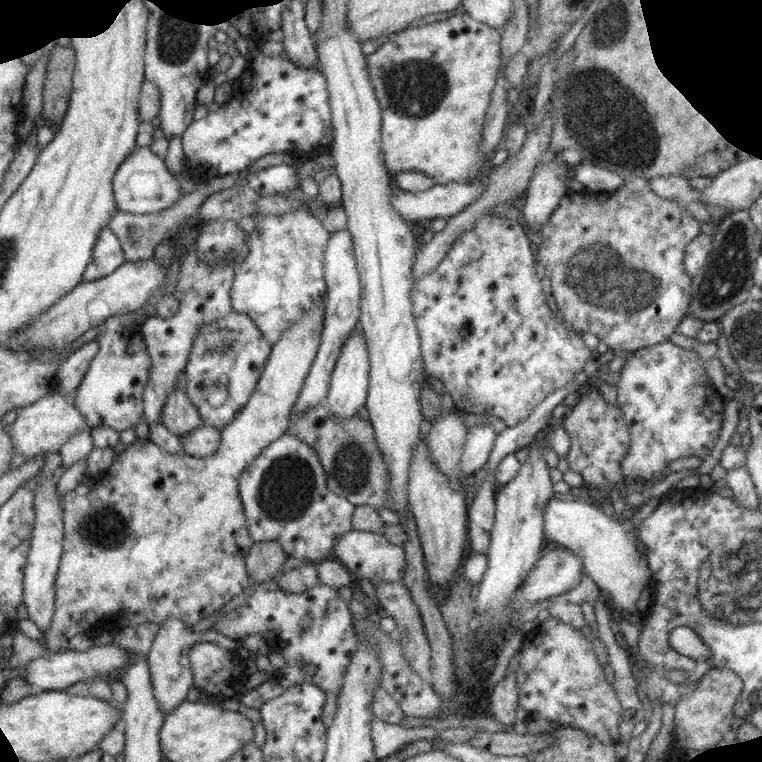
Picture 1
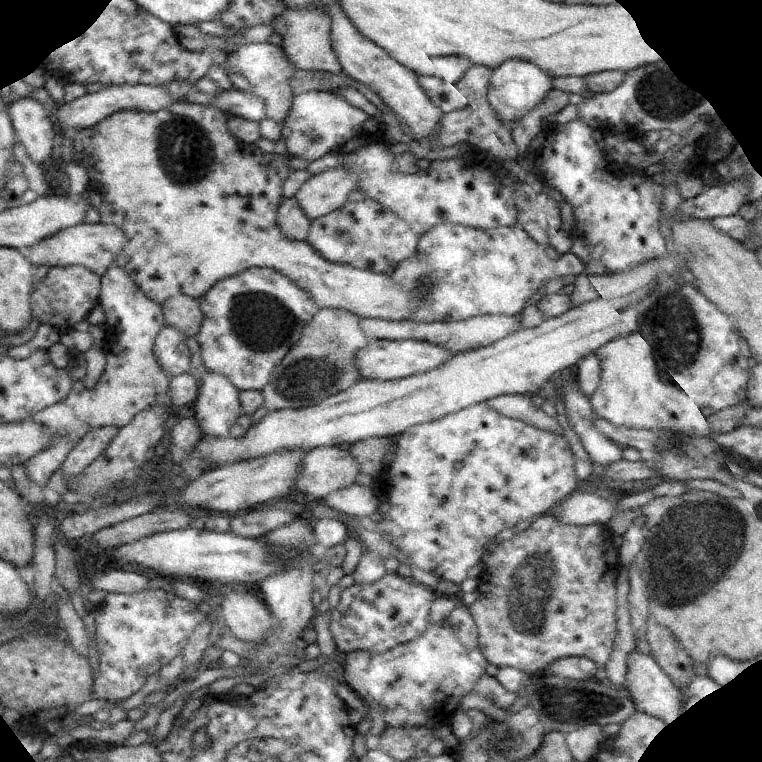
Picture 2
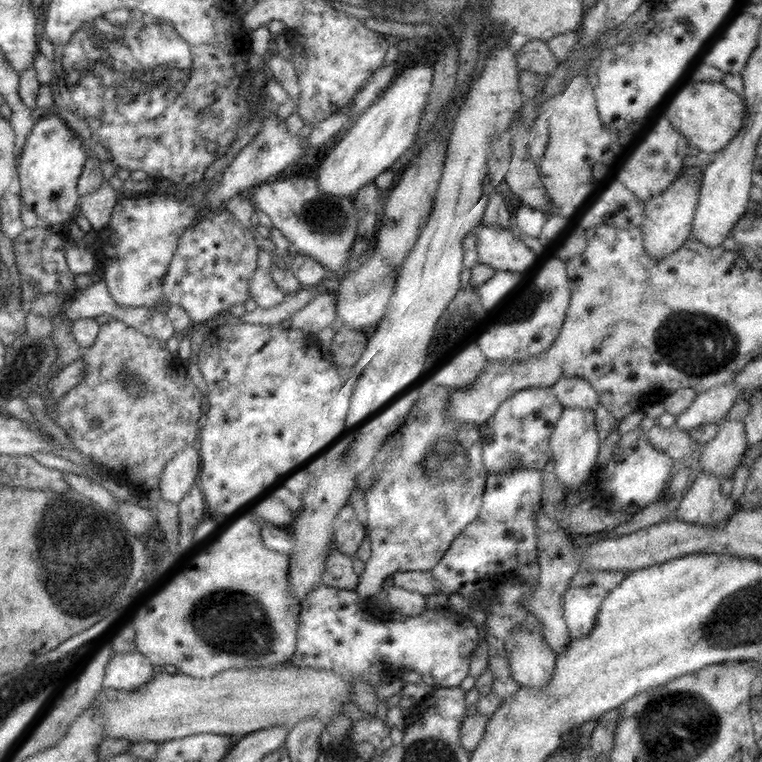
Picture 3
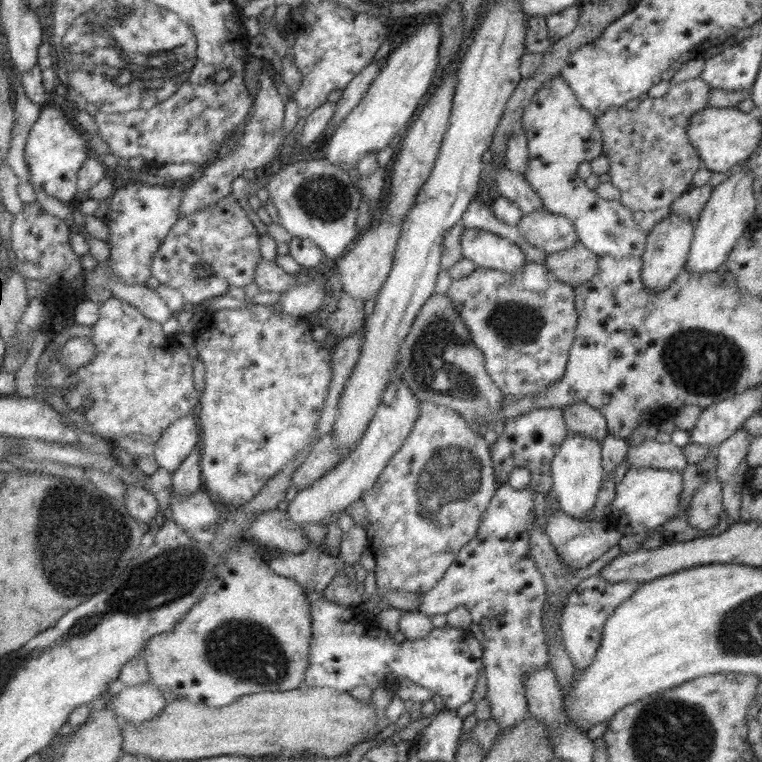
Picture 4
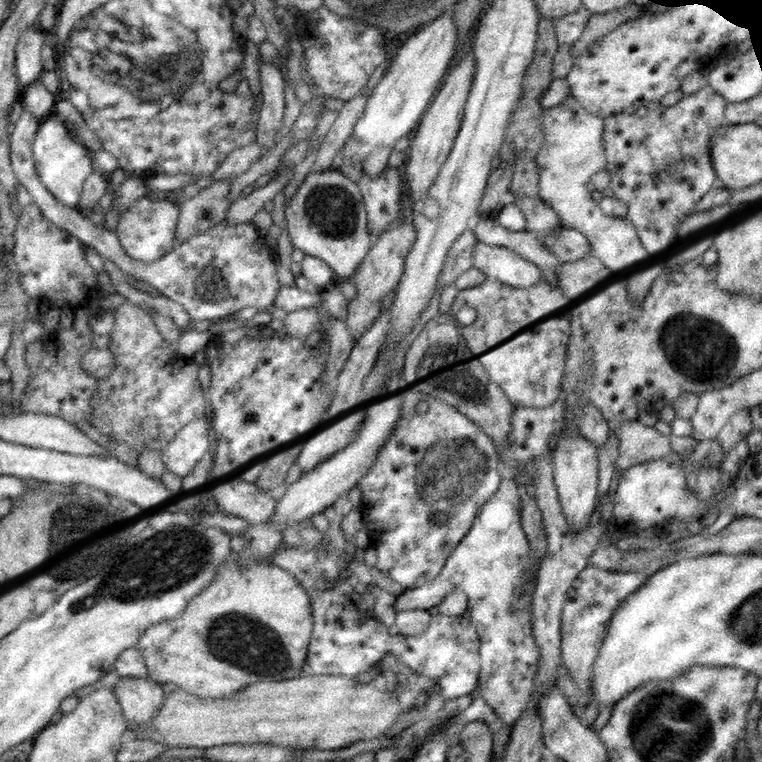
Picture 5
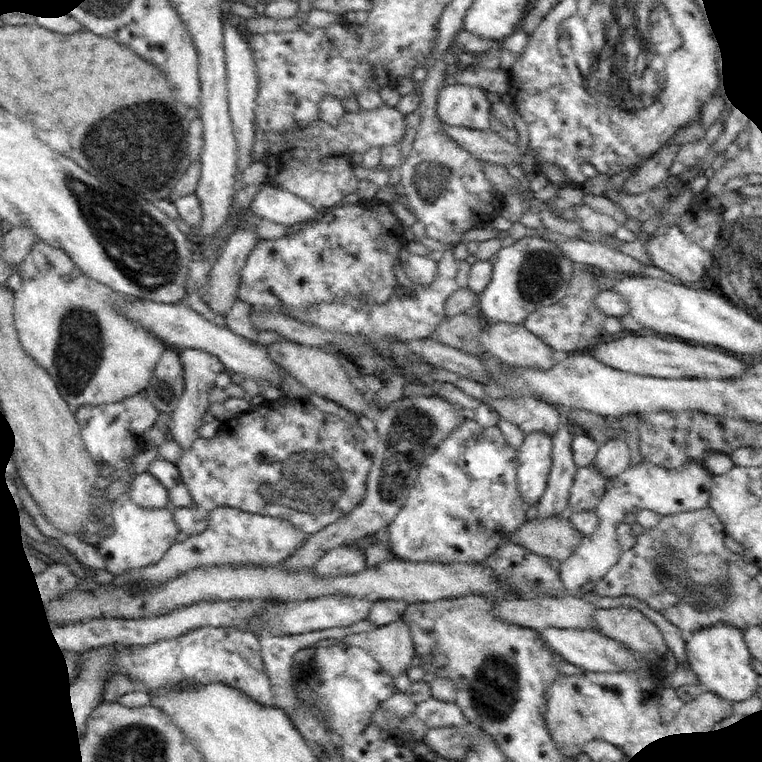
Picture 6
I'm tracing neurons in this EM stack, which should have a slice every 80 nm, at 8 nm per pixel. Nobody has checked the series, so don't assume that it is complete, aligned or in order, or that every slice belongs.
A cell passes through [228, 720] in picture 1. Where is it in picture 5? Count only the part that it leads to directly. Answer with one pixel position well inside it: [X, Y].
[738, 155]

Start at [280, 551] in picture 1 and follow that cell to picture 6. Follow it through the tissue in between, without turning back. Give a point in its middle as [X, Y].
[555, 538]

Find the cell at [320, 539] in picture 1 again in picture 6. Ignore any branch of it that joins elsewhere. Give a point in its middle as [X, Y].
[465, 500]

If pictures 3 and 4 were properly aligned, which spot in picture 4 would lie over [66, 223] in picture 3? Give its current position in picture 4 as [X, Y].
[64, 205]

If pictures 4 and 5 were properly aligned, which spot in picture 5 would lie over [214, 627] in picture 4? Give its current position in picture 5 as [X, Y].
[207, 614]

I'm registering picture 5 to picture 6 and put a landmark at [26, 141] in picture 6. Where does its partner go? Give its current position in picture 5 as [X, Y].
[38, 631]

